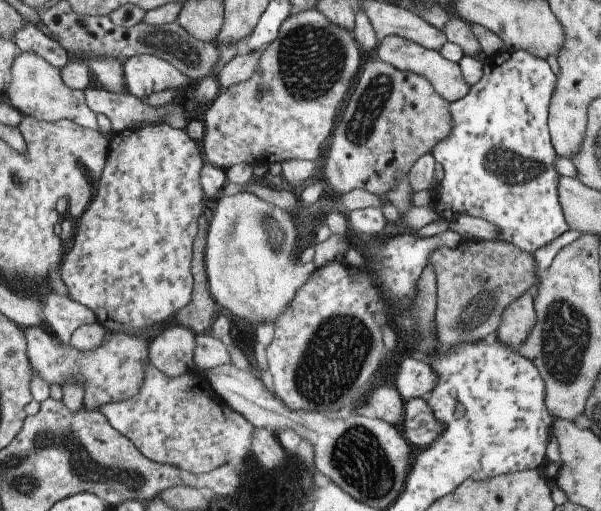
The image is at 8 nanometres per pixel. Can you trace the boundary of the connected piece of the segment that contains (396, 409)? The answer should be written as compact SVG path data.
M378 387L366 397L366 403L374 408L374 416L402 430L405 421L405 401L394 387Z

